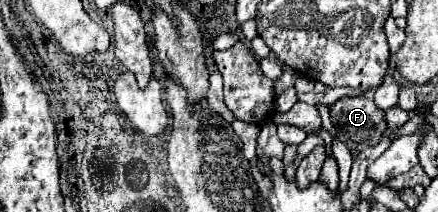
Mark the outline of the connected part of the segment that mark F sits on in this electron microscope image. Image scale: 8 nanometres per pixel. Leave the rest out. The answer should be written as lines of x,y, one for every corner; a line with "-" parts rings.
367,95
337,101
331,107
331,121
337,129
337,137
357,153
375,147
387,129
385,113

